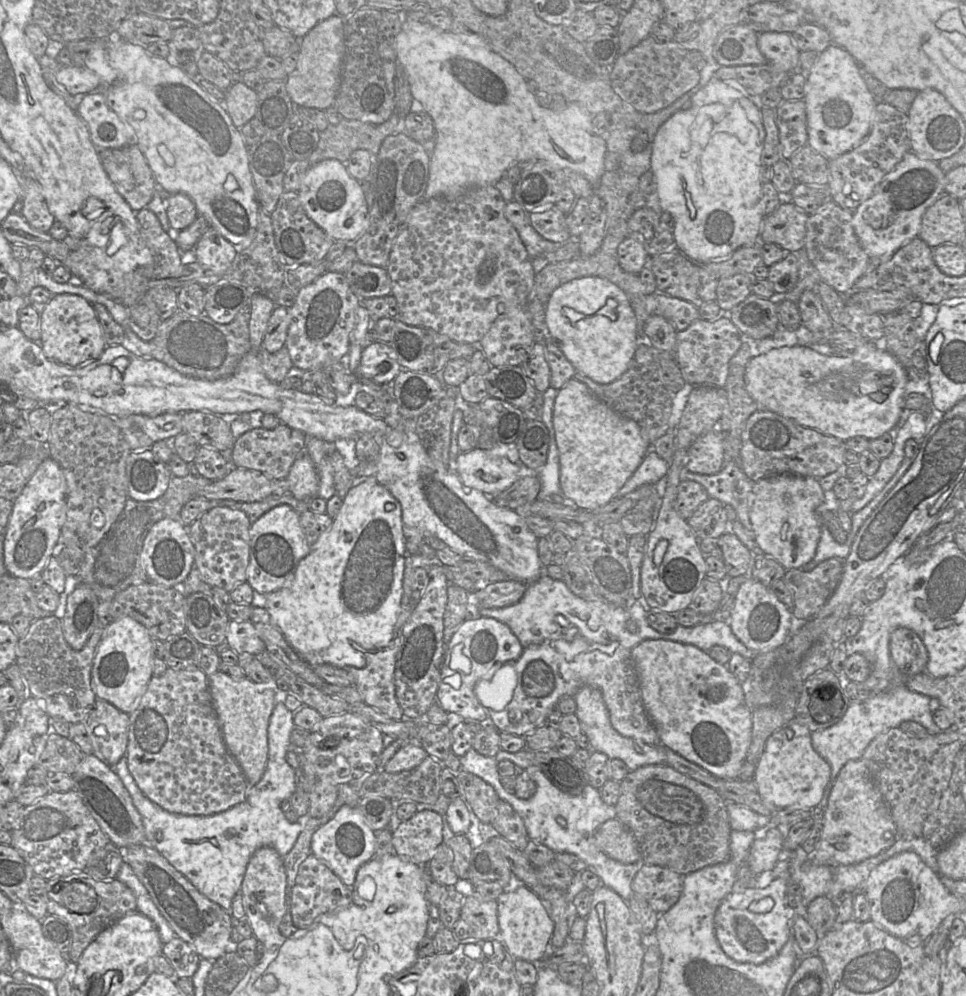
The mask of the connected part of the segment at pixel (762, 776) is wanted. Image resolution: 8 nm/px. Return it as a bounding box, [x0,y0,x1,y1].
[753,721,830,808]

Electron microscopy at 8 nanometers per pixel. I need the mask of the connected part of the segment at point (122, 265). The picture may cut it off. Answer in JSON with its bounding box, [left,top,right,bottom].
[1,212,154,307]

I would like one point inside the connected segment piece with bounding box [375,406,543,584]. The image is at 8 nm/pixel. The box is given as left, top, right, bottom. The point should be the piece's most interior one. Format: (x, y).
(435, 499)

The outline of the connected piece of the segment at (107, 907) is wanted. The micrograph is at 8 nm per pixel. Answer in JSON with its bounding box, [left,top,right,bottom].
[42,871,137,963]

